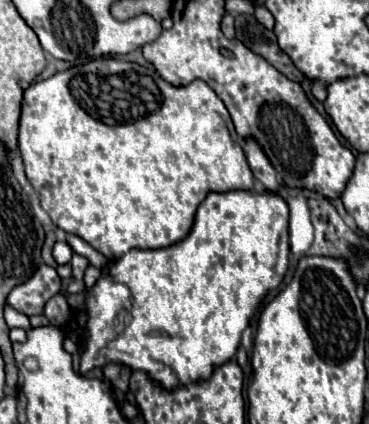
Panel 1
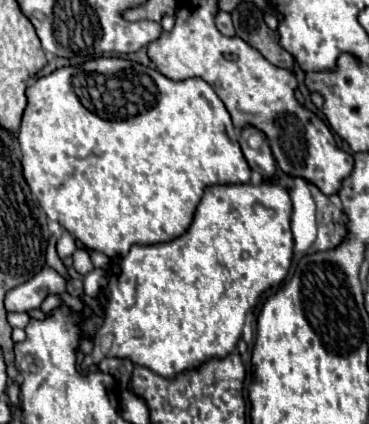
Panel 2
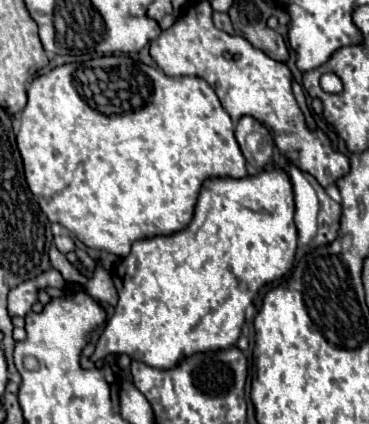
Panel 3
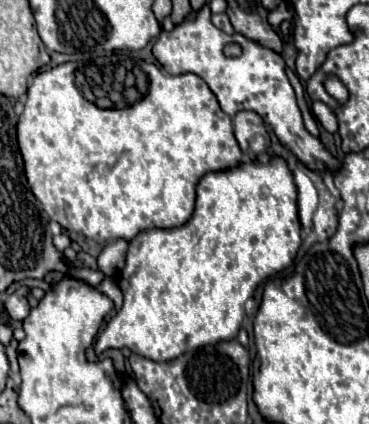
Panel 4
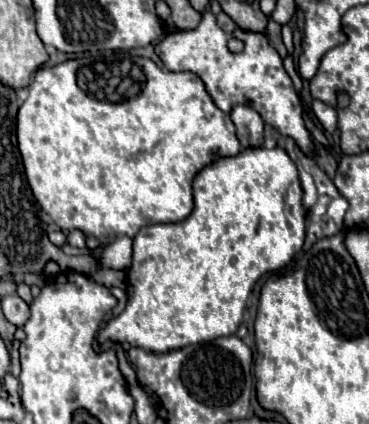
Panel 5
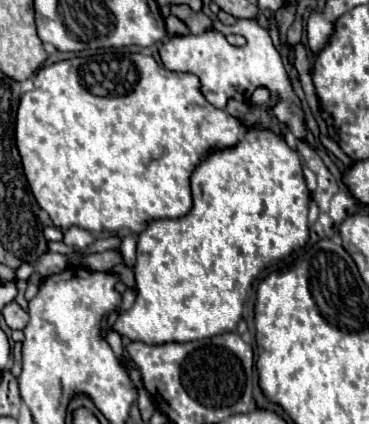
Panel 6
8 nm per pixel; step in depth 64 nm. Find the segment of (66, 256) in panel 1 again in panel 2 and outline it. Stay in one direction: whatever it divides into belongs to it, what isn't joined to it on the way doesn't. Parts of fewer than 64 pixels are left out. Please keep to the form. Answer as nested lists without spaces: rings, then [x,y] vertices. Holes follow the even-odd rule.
[[[64,232],[62,238],[58,238],[58,244],[56,244],[56,252],[58,252],[58,256],[64,260],[66,256],[72,256],[74,250],[76,250],[74,238],[72,238],[68,232]]]

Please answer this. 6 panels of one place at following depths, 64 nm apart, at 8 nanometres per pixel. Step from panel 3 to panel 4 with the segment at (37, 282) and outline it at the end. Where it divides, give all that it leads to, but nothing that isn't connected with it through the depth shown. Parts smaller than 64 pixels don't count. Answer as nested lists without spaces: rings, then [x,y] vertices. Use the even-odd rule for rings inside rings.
[[[20,286],[14,294],[10,294],[8,298],[6,298],[6,302],[4,302],[4,308],[6,308],[6,312],[8,312],[8,316],[12,318],[12,320],[24,320],[26,316],[28,316],[28,312],[30,312],[30,306],[28,306],[28,286]]]

